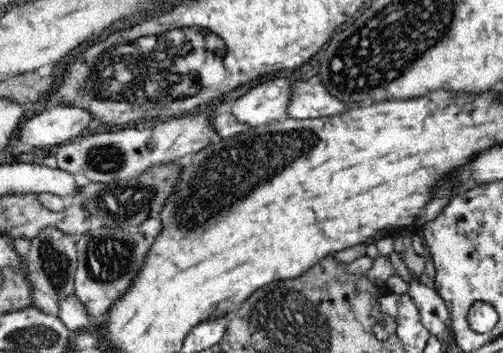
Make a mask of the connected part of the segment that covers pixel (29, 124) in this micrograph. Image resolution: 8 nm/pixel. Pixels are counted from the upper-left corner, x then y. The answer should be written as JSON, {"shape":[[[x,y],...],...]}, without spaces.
{"shape":[[[57,105],[52,109],[45,111],[31,112],[19,127],[19,140],[34,147],[45,145],[62,145],[70,140],[78,139],[87,132],[89,122],[91,121],[91,112],[87,109],[77,106]]]}

